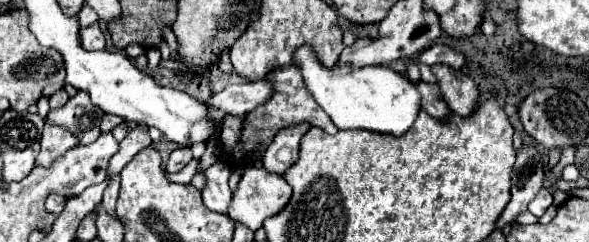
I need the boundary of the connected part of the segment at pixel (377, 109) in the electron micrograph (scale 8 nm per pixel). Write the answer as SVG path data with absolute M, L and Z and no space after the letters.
M302 45L294 57L298 69L302 71L306 89L314 95L318 105L330 115L338 129L368 129L394 137L402 137L412 129L422 109L420 93L416 85L412 85L394 69L384 65L366 65L358 71L350 67L326 69L316 61L312 47L308 45Z

